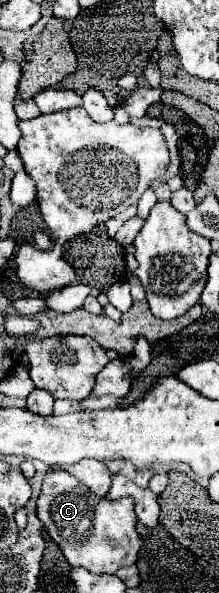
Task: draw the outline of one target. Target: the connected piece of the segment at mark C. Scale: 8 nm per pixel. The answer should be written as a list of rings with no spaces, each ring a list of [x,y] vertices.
[[[58,466],[44,478],[38,498],[38,518],[70,566],[86,568],[92,574],[114,574],[122,566],[132,566],[138,558],[142,540],[134,528],[134,502],[130,498],[100,498]]]

